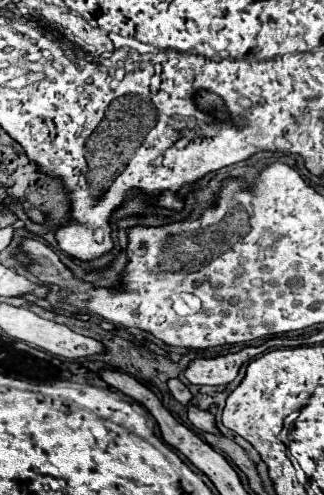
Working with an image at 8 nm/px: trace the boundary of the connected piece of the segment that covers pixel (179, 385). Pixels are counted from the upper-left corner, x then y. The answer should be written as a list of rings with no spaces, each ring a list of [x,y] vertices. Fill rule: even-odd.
[[[178,378],[168,380],[168,388],[170,388],[172,396],[174,396],[178,402],[182,402],[182,404],[188,404],[188,402],[192,400],[192,392],[190,392],[188,386],[186,386],[184,382],[180,382]]]

